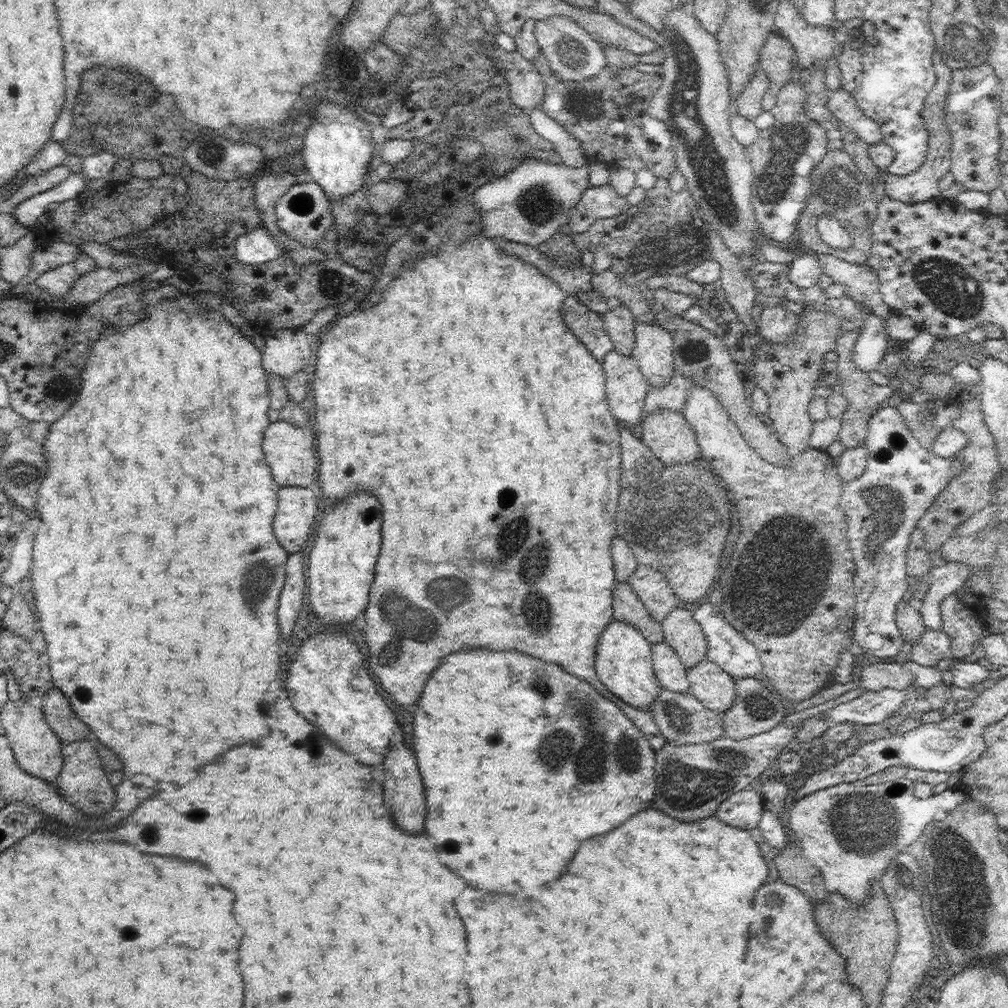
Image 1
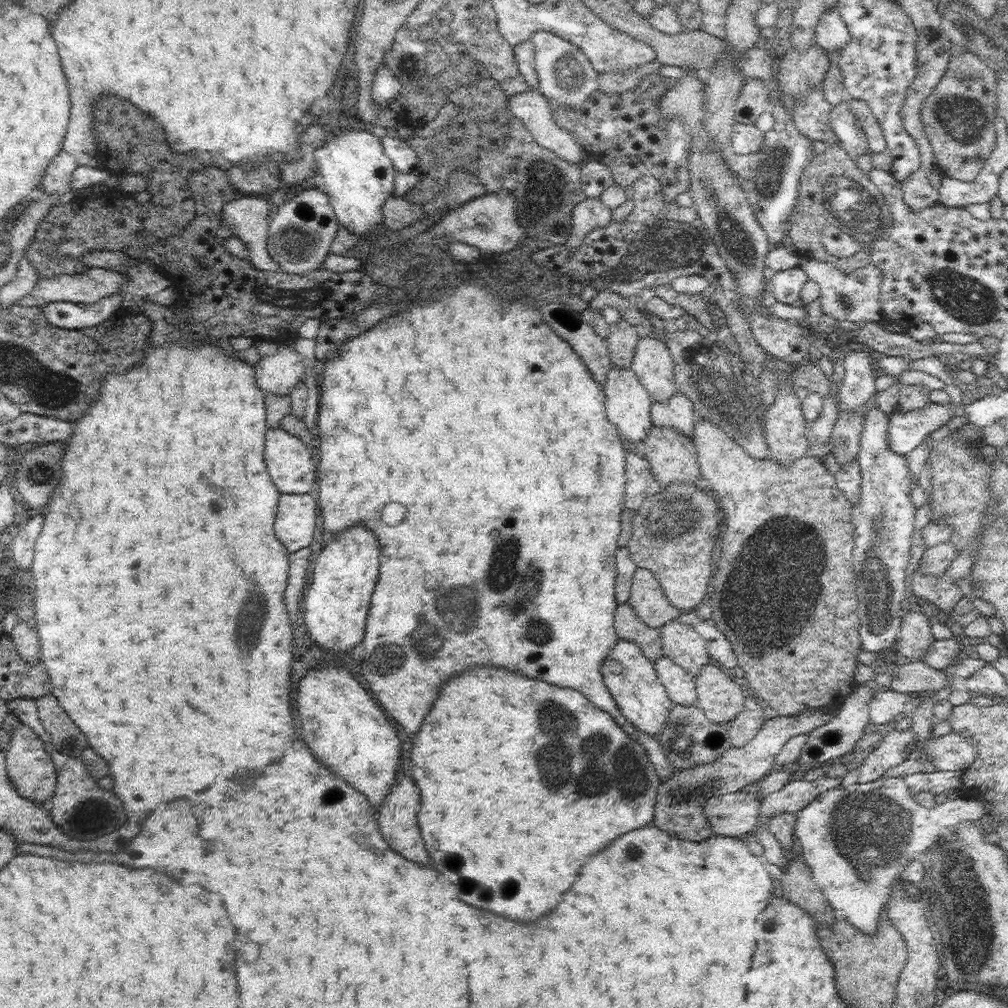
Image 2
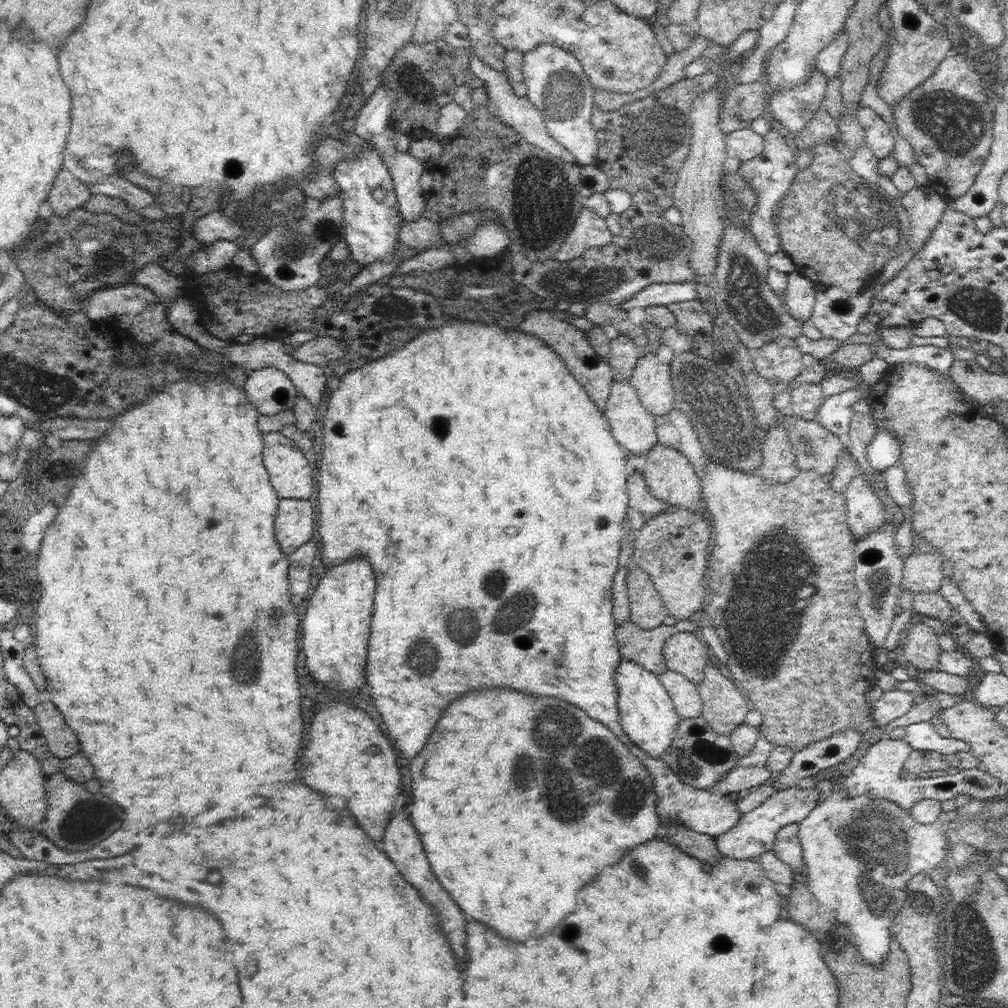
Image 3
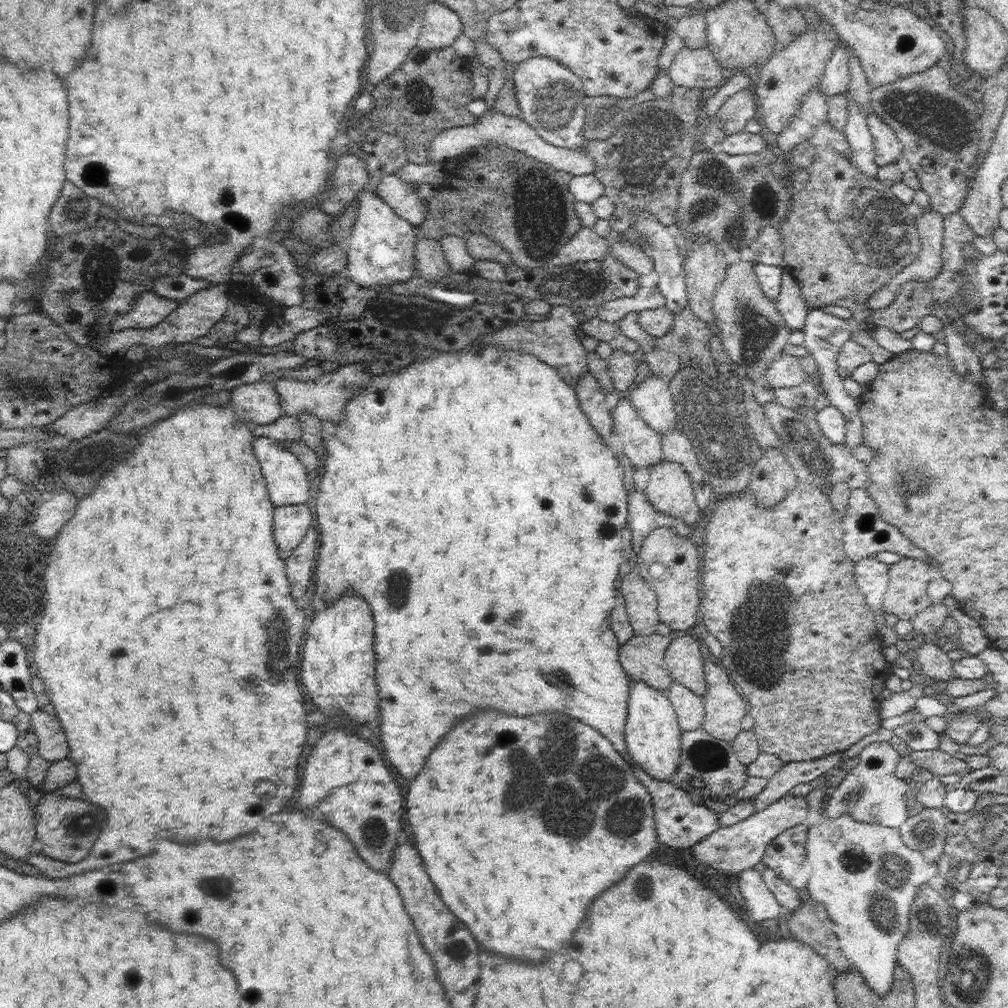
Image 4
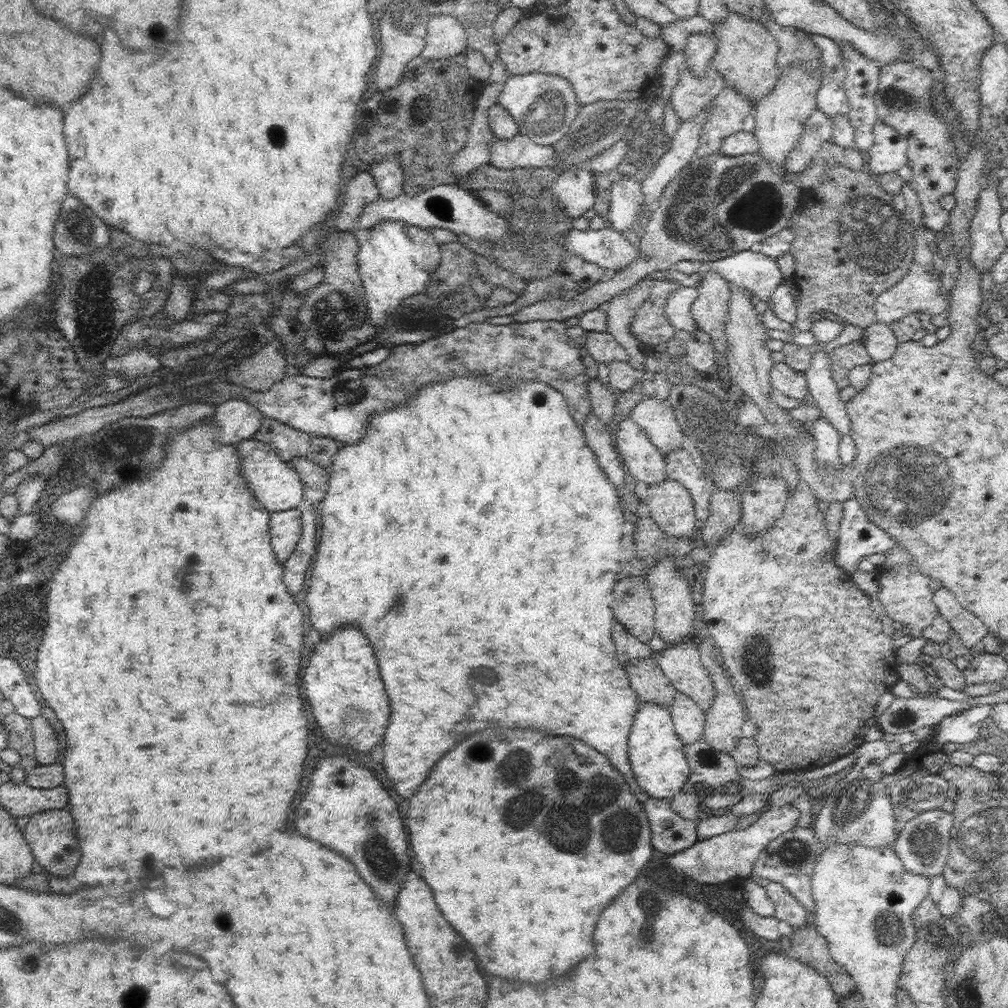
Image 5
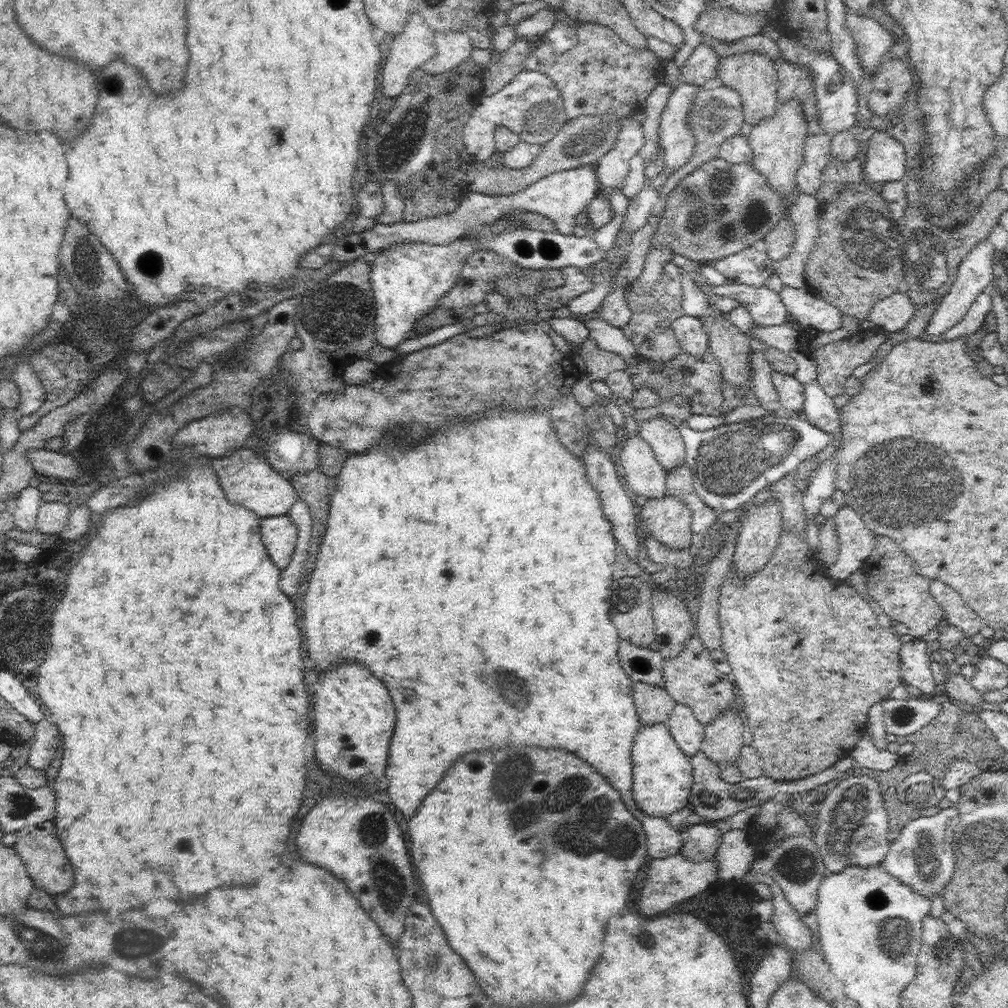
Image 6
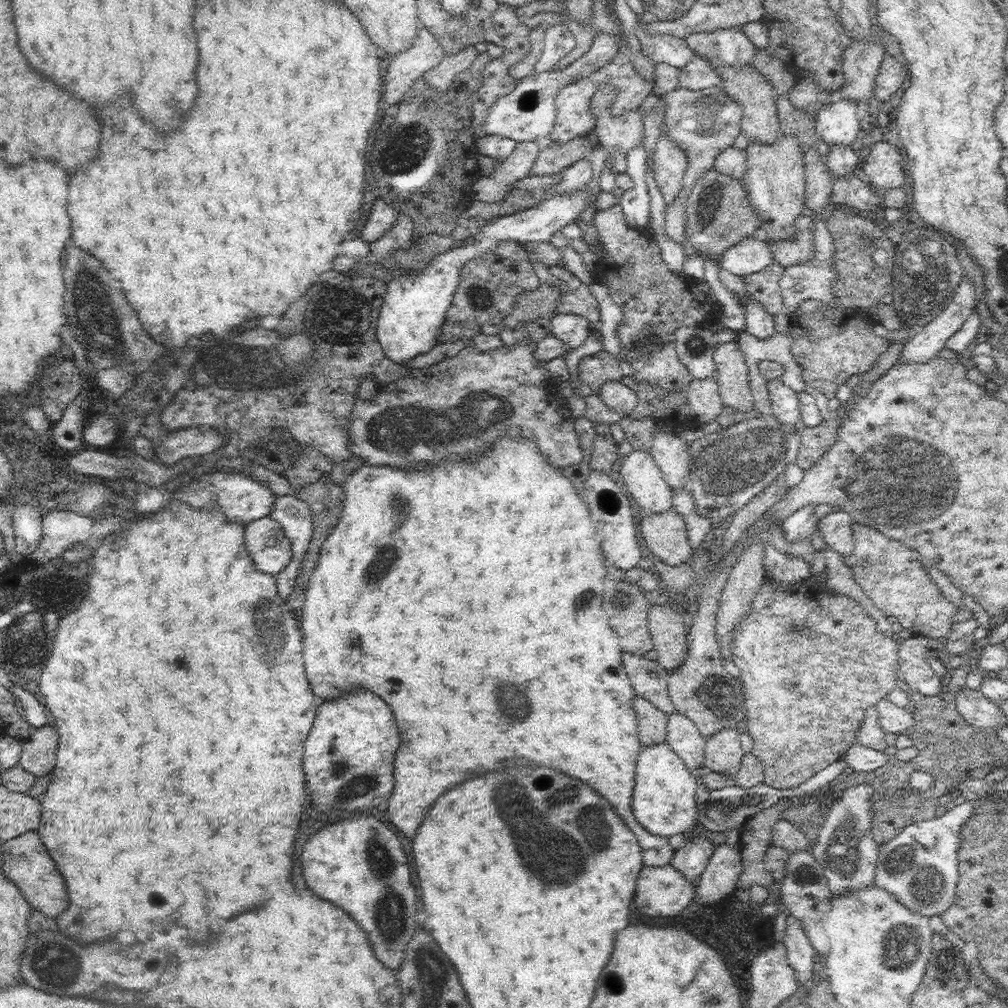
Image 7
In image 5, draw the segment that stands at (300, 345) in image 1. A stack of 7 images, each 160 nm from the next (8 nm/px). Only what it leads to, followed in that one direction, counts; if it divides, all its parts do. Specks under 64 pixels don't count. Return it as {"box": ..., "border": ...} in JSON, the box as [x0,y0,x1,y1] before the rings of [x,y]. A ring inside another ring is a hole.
{"box":[212,399,263,446],"border":[[[230,399],[217,405],[212,415],[219,428],[218,441],[236,446],[246,438],[253,438],[263,417],[253,404],[240,399]]]}

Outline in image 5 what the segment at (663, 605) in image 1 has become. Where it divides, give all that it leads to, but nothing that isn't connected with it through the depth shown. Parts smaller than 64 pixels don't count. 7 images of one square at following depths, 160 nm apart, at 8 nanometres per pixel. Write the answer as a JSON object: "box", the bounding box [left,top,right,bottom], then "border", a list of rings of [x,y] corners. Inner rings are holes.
{"box":[612,576,656,644],"border":[[[628,576],[617,581],[613,591],[612,608],[615,620],[621,622],[624,628],[644,644],[648,644],[656,633],[655,604],[646,576]]]}

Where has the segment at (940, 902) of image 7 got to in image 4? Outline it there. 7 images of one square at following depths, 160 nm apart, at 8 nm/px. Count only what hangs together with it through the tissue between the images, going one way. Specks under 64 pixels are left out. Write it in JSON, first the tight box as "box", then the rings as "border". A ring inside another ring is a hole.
{"box":[899,807,948,863],"border":[[[924,807],[899,827],[908,848],[922,852],[927,863],[937,863],[947,839],[948,816],[940,808]]]}

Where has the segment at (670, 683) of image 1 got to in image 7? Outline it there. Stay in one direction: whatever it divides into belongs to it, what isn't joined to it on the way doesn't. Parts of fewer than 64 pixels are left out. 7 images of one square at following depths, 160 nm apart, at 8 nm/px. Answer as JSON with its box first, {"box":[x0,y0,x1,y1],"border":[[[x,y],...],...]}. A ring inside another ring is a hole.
{"box":[667,713,705,772],"border":[[[681,713],[667,718],[669,747],[685,762],[687,769],[695,772],[705,764],[705,741],[692,720]]]}

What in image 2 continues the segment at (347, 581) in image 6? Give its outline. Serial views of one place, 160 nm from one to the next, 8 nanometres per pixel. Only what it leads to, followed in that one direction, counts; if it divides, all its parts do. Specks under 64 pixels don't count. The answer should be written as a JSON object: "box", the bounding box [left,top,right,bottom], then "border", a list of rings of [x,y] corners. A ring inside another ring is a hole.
{"box":[316,284,762,837],"border":[[[460,284],[460,286],[454,286],[454,290],[440,290],[430,302],[412,302],[410,308],[403,308],[402,310],[396,311],[396,314],[400,316],[387,316],[382,319],[380,324],[375,324],[372,328],[369,328],[366,332],[360,332],[358,336],[352,336],[348,340],[344,341],[344,344],[336,352],[335,356],[332,356],[330,360],[326,360],[324,375],[320,378],[319,390],[319,420],[318,420],[318,434],[320,436],[320,448],[316,453],[317,461],[317,482],[318,488],[318,511],[320,511],[323,520],[323,527],[325,534],[342,534],[347,528],[355,526],[355,524],[365,524],[372,532],[374,536],[378,538],[380,542],[380,554],[384,554],[384,558],[380,558],[379,562],[379,580],[377,582],[375,591],[371,598],[371,607],[367,616],[367,625],[365,628],[365,637],[363,638],[364,644],[364,659],[360,664],[360,670],[364,672],[366,680],[368,680],[370,692],[376,698],[379,703],[381,701],[384,710],[393,716],[407,732],[408,736],[414,740],[420,732],[420,726],[422,726],[422,720],[426,718],[428,710],[432,708],[442,684],[446,680],[450,680],[450,676],[458,676],[462,672],[468,672],[470,668],[468,666],[498,666],[509,670],[510,672],[522,672],[522,675],[526,677],[532,677],[532,679],[541,679],[552,685],[556,685],[562,688],[572,688],[582,693],[590,702],[593,702],[598,708],[605,710],[607,714],[614,717],[614,721],[618,723],[619,727],[624,729],[632,738],[635,738],[646,751],[650,762],[655,768],[656,774],[661,780],[667,780],[675,773],[675,766],[668,760],[668,757],[664,754],[664,749],[659,743],[656,736],[646,734],[641,730],[638,730],[630,722],[626,721],[624,715],[622,715],[619,706],[613,699],[613,696],[606,688],[604,684],[604,678],[600,668],[608,652],[614,647],[617,641],[617,634],[615,631],[615,610],[617,609],[617,601],[615,597],[615,578],[617,575],[615,556],[617,553],[618,536],[620,536],[620,516],[622,511],[625,509],[625,484],[626,484],[626,453],[627,443],[625,443],[621,434],[614,424],[607,419],[607,412],[605,409],[605,392],[603,387],[600,386],[587,370],[586,365],[582,362],[582,359],[578,356],[578,353],[572,348],[562,336],[558,336],[552,331],[552,326],[548,325],[544,319],[542,319],[542,313],[540,313],[540,307],[536,307],[535,304],[531,304],[529,296],[521,294],[516,296],[516,300],[508,302],[508,300],[496,300],[486,288],[478,286],[478,284]],[[761,780],[746,789],[706,800],[703,811],[715,834],[741,837],[754,830],[762,802],[758,798]]]}

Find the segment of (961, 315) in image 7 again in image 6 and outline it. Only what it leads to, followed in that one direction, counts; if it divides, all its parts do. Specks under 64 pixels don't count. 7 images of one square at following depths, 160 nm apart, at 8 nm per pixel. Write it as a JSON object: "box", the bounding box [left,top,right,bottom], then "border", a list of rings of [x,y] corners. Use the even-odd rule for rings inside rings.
{"box":[927,238,996,336],"border":[[[986,238],[978,247],[974,247],[972,251],[962,260],[959,270],[953,276],[952,284],[945,289],[942,299],[938,302],[938,308],[934,310],[933,316],[927,327],[927,334],[930,336],[942,336],[954,327],[966,314],[970,311],[972,303],[978,298],[978,295],[986,290],[991,280],[995,277],[992,273],[993,260],[996,250],[994,246]]]}

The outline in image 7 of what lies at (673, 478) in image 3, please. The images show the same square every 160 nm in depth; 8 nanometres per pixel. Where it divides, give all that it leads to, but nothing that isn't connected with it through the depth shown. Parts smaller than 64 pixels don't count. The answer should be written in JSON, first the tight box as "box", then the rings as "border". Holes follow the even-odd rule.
{"box":[638,508,693,565],"border":[[[673,508],[666,512],[652,512],[642,515],[642,521],[638,525],[641,534],[647,542],[648,548],[653,554],[670,565],[678,565],[692,560],[693,548],[690,546],[684,517]]]}

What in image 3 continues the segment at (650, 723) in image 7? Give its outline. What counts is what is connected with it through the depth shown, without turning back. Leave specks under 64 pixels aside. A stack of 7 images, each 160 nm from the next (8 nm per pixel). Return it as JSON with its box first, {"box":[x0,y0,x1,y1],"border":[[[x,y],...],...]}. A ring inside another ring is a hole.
{"box":[615,619,696,676],"border":[[[628,619],[617,625],[615,637],[620,646],[622,659],[634,661],[654,675],[660,676],[668,670],[663,658],[666,639],[676,632],[692,632],[696,627],[694,621],[682,619],[675,625],[660,625],[656,629],[646,631]]]}

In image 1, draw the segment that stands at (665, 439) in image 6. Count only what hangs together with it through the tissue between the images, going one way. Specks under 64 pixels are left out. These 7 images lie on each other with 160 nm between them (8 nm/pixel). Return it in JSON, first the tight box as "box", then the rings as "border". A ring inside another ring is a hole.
{"box":[632,321,675,386],"border":[[[635,321],[635,345],[632,356],[648,384],[666,386],[675,373],[674,336],[650,323]]]}

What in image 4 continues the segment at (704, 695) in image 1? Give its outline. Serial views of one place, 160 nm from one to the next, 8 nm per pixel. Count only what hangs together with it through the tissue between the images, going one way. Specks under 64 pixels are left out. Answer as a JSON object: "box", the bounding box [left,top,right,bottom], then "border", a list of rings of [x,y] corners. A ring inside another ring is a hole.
{"box":[703,659,748,743],"border":[[[705,659],[704,669],[708,689],[704,696],[703,727],[714,738],[731,743],[742,730],[741,720],[748,714],[748,704],[731,677],[716,662]]]}

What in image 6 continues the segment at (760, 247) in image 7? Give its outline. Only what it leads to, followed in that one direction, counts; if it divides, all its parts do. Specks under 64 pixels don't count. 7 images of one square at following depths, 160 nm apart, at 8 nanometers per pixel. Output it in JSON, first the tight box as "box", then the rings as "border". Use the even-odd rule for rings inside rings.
{"box":[710,247,776,288],"border":[[[753,247],[710,264],[727,280],[735,280],[754,288],[764,287],[770,275],[776,273],[776,262],[768,257],[766,251],[760,252]]]}

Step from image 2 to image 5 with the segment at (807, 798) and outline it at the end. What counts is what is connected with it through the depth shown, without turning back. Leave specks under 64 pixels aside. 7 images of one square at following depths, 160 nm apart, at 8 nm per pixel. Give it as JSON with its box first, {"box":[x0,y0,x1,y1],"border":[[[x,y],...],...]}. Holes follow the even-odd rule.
{"box":[666,804,800,884],"border":[[[792,804],[777,806],[772,805],[764,810],[760,816],[744,830],[732,829],[730,832],[697,840],[690,848],[668,855],[666,862],[679,874],[685,874],[700,882],[700,884],[720,884],[734,877],[747,878],[752,872],[752,867],[763,848],[781,834],[797,826],[800,811]]]}

